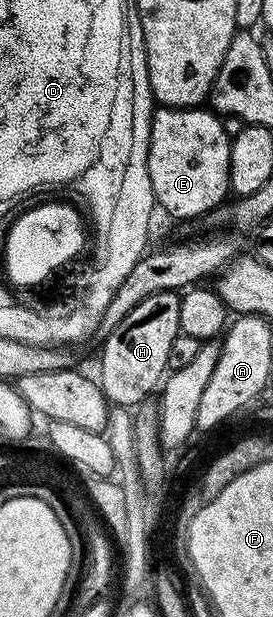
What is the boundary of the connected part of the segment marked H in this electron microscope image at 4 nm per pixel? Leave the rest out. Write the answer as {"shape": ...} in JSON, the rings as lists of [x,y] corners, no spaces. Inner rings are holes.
{"shape":[[[163,289],[154,295],[146,295],[113,329],[107,330],[108,338],[100,349],[100,390],[116,407],[139,407],[148,397],[161,388],[169,372],[166,359],[174,339],[181,333],[178,323],[180,293]]]}

